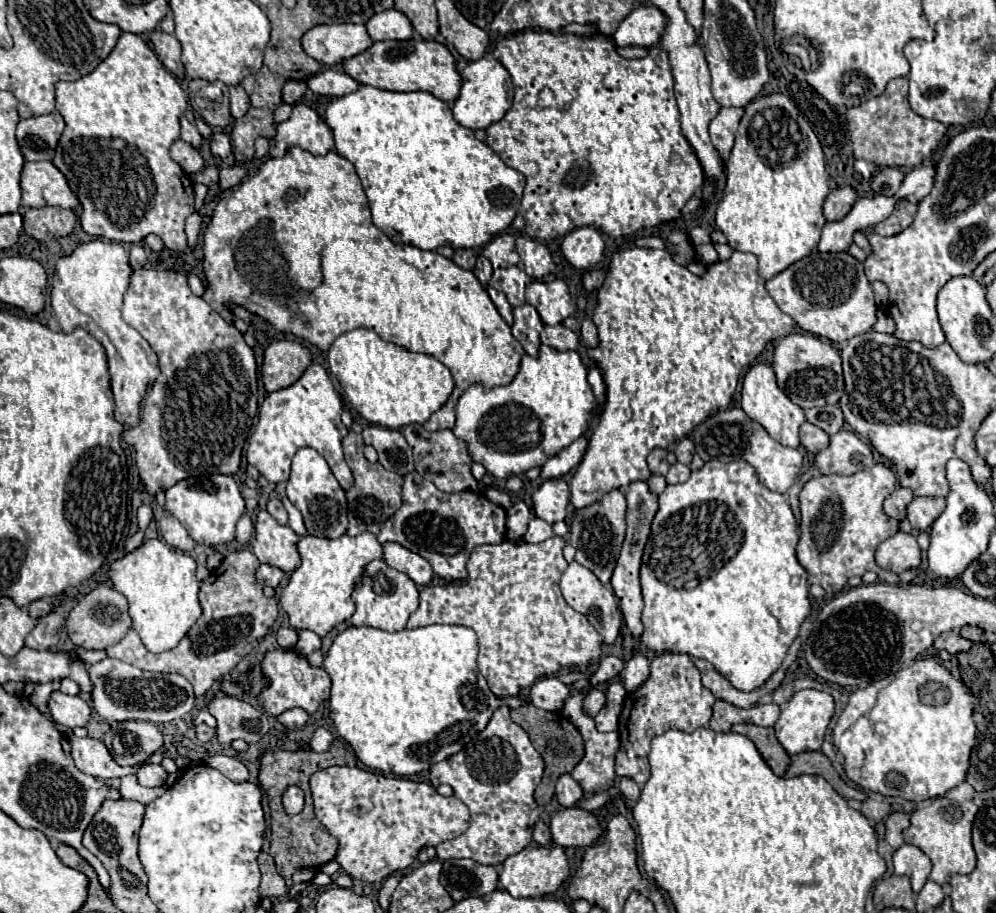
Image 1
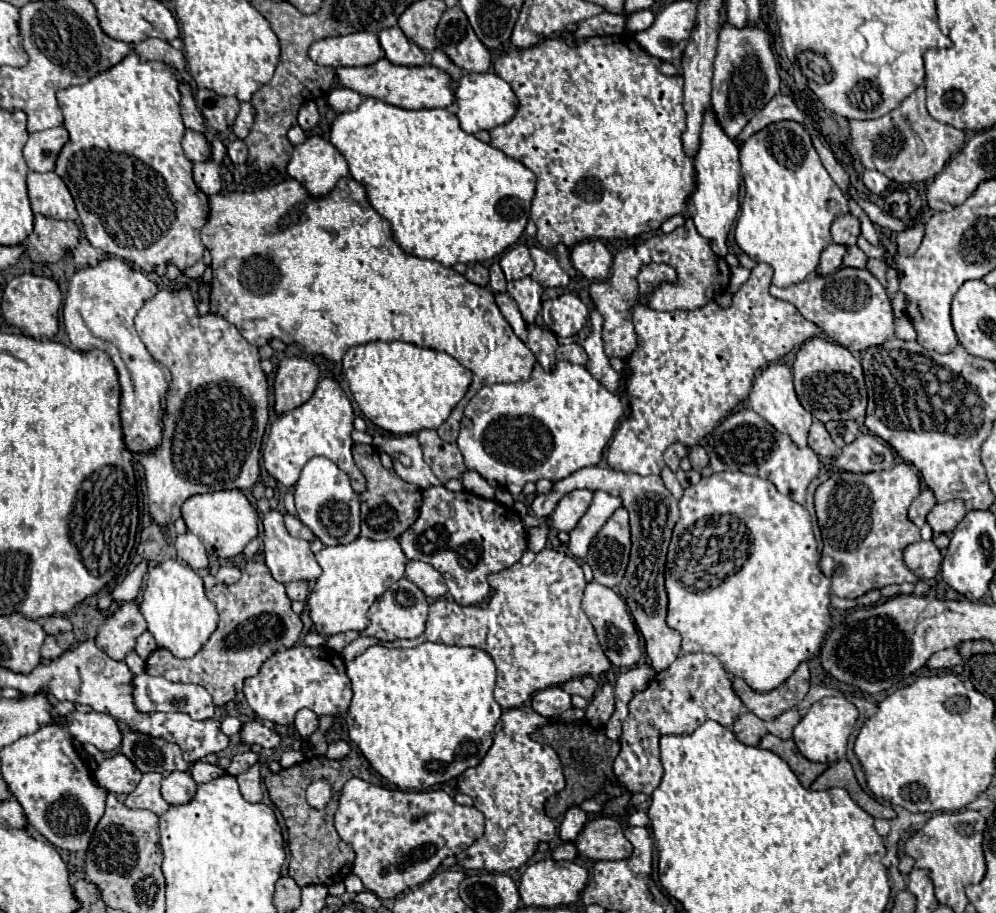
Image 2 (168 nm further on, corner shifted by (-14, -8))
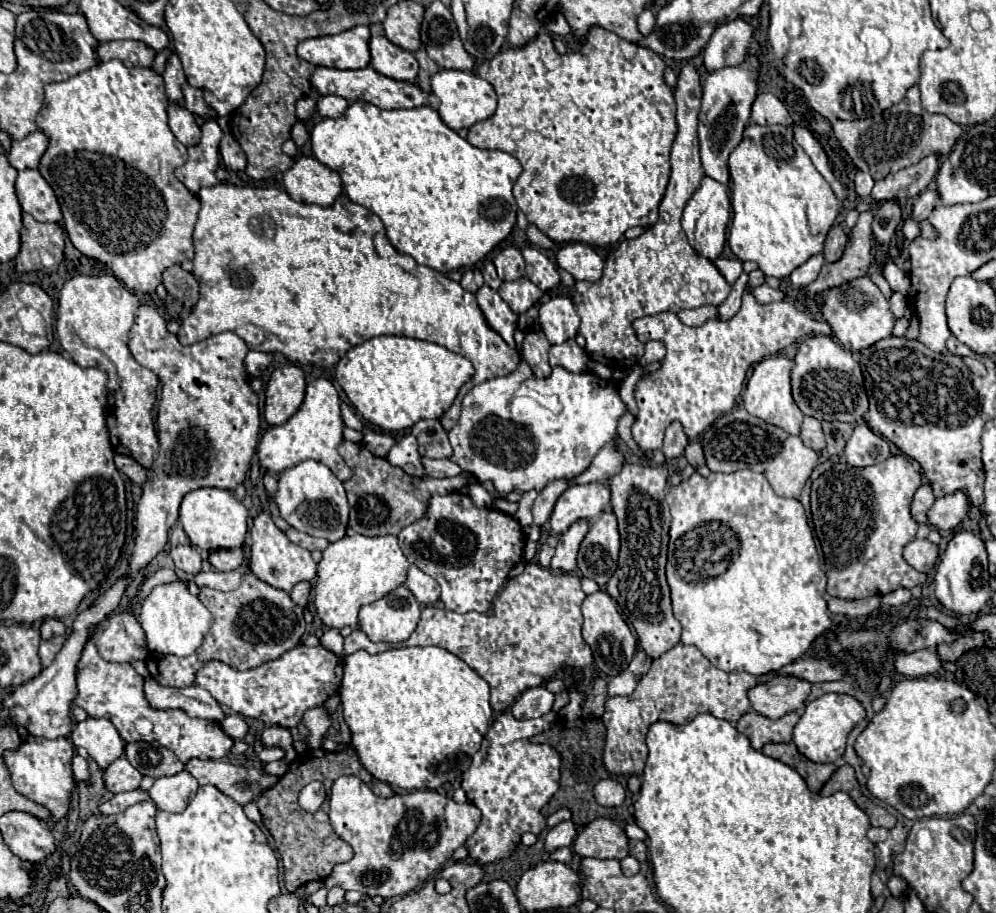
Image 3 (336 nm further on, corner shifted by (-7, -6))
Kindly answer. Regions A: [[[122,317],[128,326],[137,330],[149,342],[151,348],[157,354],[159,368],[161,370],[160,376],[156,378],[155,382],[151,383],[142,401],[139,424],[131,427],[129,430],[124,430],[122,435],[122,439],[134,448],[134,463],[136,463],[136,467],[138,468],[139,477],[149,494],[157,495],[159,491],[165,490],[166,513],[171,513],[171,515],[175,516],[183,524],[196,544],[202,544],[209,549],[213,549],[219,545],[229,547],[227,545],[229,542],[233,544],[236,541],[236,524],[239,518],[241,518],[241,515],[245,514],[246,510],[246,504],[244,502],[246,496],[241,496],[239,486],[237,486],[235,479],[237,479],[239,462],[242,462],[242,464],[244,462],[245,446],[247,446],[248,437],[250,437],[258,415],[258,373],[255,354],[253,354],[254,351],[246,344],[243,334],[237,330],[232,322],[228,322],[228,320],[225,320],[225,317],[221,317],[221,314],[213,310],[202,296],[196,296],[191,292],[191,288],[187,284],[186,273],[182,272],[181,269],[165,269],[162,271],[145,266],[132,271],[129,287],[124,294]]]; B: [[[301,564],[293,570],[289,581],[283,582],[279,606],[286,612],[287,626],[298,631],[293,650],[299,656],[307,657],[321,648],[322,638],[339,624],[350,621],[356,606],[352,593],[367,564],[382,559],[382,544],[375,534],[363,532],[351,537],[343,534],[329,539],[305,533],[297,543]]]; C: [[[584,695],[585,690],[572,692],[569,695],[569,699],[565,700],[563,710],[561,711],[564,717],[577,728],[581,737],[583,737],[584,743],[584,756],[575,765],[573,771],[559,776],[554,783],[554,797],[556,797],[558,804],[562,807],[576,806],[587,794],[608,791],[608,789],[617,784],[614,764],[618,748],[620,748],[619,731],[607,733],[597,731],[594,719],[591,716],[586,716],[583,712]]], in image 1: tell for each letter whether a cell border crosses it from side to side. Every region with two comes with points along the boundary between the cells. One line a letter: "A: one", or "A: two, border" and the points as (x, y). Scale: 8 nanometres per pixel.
A: two, border (235, 476), (226, 473), (211, 473), (201, 476), (184, 477), (165, 490)
B: two, border (297, 630), (310, 629), (321, 638)
C: two, border (570, 772), (570, 775), (585, 795)

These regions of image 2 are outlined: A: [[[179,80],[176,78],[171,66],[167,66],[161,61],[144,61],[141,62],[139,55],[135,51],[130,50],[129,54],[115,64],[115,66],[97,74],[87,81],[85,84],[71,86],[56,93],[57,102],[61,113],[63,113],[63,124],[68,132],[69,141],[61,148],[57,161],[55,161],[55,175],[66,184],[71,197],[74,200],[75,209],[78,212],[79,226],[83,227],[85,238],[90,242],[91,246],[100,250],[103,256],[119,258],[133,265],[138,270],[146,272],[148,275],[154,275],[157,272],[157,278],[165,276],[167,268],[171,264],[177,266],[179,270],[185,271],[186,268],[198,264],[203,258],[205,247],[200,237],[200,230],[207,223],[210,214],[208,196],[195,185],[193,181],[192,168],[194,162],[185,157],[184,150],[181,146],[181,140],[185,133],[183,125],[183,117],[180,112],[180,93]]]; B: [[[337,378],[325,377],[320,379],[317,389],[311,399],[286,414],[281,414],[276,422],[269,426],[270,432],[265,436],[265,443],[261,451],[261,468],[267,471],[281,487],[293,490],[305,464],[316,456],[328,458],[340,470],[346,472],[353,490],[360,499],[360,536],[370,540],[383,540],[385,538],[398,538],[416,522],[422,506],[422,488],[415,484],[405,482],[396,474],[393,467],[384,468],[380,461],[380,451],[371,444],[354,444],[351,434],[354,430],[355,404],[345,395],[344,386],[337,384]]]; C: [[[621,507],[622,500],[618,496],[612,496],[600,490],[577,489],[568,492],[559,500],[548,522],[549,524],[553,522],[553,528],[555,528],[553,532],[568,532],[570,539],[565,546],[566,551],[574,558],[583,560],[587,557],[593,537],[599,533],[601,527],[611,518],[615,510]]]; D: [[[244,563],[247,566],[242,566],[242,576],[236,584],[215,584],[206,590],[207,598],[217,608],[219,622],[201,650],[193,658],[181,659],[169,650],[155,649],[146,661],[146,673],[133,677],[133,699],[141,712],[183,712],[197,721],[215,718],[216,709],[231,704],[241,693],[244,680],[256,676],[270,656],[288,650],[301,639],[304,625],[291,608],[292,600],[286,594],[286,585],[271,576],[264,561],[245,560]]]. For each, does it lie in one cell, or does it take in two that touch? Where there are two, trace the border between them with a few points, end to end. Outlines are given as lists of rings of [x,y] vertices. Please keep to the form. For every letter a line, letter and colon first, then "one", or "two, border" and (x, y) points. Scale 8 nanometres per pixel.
A: one
B: two, border (354, 444), (351, 447), (352, 458), (354, 464), (365, 478), (365, 488), (358, 494)
C: two, border (594, 491), (590, 505), (570, 532)
D: two, border (146, 673), (160, 675), (173, 682), (197, 683), (210, 695), (217, 707)

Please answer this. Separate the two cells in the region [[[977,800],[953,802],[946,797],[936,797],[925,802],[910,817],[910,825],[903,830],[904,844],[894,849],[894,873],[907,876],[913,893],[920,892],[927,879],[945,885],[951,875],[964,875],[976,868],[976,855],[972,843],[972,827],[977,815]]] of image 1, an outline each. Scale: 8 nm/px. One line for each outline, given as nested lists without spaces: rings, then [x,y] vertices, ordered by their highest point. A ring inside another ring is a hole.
[[[936,797],[925,802],[925,805],[911,814],[910,825],[903,830],[904,843],[917,846],[929,856],[932,863],[929,879],[933,882],[945,885],[951,875],[969,874],[975,870],[976,855],[972,843],[972,827],[978,807],[977,800],[953,802],[946,797]]]
[[[904,843],[893,853],[894,873],[907,876],[911,881],[913,893],[920,892],[929,879],[932,863],[929,856],[917,846]]]

